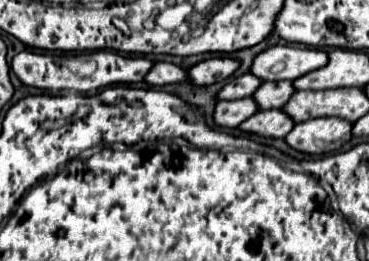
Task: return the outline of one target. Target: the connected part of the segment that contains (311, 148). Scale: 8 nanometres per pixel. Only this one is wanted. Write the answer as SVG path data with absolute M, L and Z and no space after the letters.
M316 117L294 125L286 143L302 153L320 155L338 151L352 139L352 123L340 117Z

